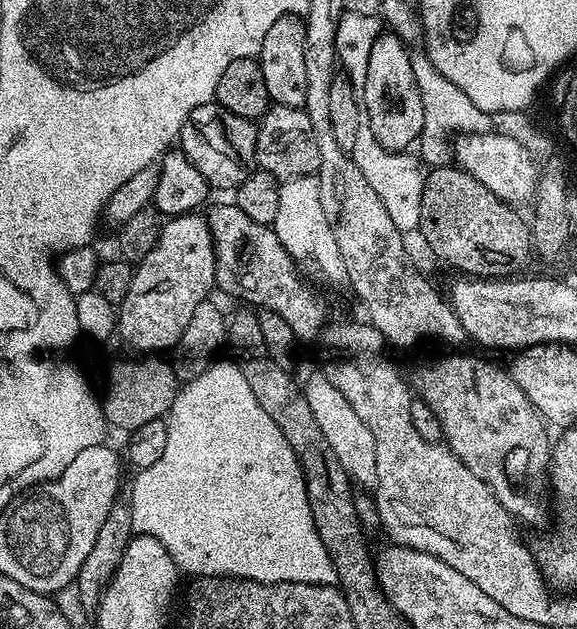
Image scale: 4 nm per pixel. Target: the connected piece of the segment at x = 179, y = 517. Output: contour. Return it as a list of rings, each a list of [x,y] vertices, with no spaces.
[[[214,360],[202,373],[191,381],[184,382],[177,390],[175,403],[167,414],[167,447],[163,455],[153,466],[140,470],[133,481],[133,498],[127,501],[131,511],[134,530],[140,536],[154,537],[171,555],[182,574],[193,573],[194,578],[199,577],[242,577],[248,581],[258,581],[264,585],[275,583],[311,583],[312,585],[332,585],[335,581],[333,564],[327,555],[327,547],[319,539],[315,531],[315,523],[311,519],[311,511],[305,494],[305,476],[301,474],[301,465],[297,461],[295,451],[287,443],[283,431],[259,407],[259,399],[251,391],[247,379],[243,379],[243,371],[232,360]]]

